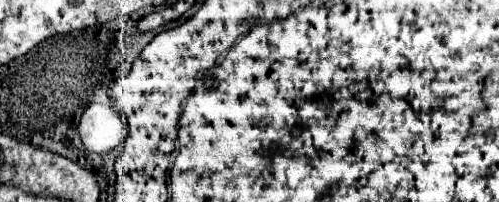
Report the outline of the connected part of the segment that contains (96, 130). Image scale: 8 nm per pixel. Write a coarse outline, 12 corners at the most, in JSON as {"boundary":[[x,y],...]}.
{"boundary":[[93,103],[77,131],[89,151],[123,143],[125,123],[113,107]]}

